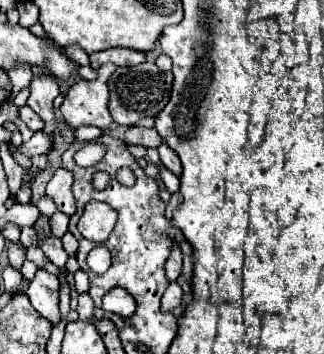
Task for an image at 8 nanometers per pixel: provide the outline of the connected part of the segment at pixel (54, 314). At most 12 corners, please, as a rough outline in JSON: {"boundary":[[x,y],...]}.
{"boundary":[[38,270],[26,296],[52,326],[60,324],[56,276]]}

